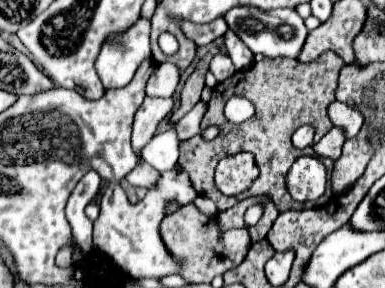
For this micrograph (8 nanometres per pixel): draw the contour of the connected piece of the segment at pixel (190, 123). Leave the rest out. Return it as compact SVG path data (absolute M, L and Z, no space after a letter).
M199 102L199 104L195 104L195 108L193 108L185 118L181 118L181 120L177 122L179 140L187 140L187 138L191 138L191 136L197 134L199 122L201 122L201 118L203 118L203 114L205 114L205 108L207 108L207 104L205 104L205 102Z

